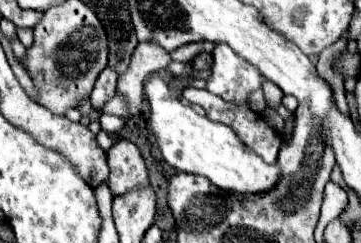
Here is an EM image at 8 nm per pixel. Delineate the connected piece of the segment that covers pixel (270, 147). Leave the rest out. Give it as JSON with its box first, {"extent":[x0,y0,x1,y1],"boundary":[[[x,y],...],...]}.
{"extent":[183,87,281,163],"boundary":[[[187,87],[187,89],[183,91],[183,97],[185,97],[189,103],[201,105],[201,107],[207,111],[207,117],[209,117],[211,121],[221,121],[221,123],[229,125],[229,127],[237,133],[237,137],[239,137],[249,149],[253,149],[265,163],[275,163],[275,161],[277,161],[277,153],[279,153],[279,149],[281,149],[281,135],[267,125],[267,121],[265,121],[265,117],[263,117],[261,113],[251,111],[247,105],[237,105],[237,103],[223,101],[223,99],[219,99],[217,95],[209,93],[207,89]]]}

